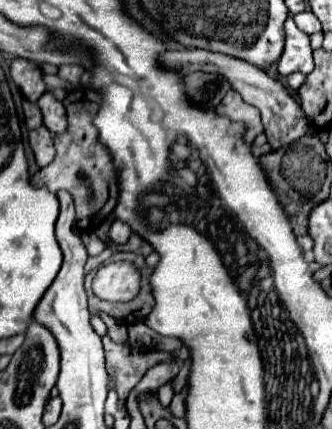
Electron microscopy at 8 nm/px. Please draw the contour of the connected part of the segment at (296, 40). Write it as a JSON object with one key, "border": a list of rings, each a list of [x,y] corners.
{"border":[[[293,16],[287,18],[285,22],[285,50],[279,60],[279,74],[289,76],[291,72],[303,72],[309,74],[313,70],[313,50],[309,44],[309,36],[297,28],[293,22]]]}

